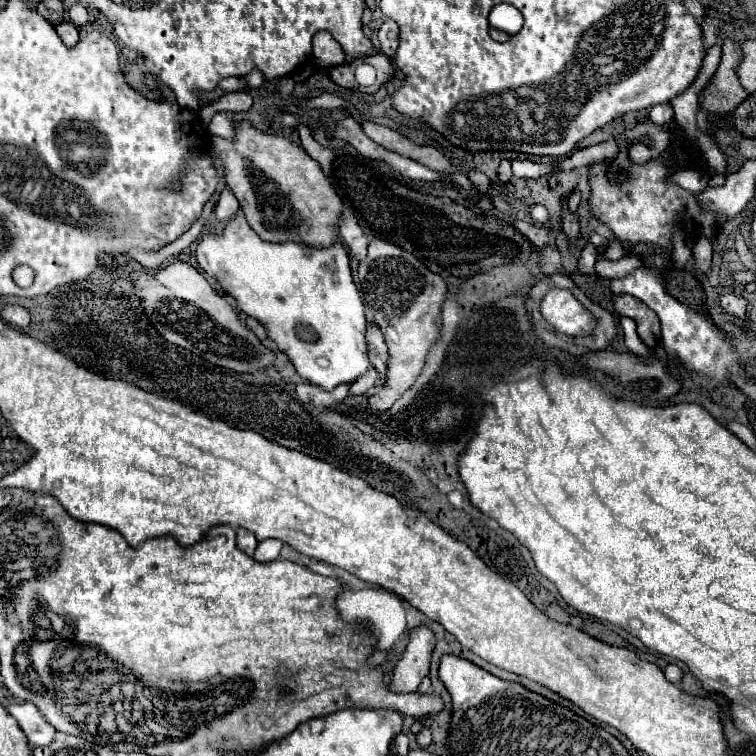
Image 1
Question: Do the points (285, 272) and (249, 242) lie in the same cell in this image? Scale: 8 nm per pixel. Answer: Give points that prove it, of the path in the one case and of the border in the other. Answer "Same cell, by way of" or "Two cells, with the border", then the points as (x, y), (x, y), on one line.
Same cell, by way of (281, 279)

